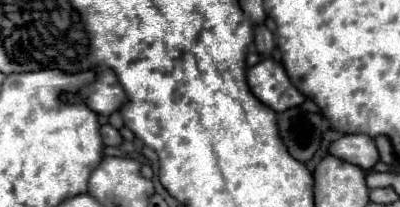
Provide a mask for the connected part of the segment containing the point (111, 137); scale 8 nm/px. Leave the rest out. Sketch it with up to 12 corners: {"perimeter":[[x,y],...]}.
{"perimeter":[[109,123],[101,125],[105,145],[121,145],[119,131]]}

